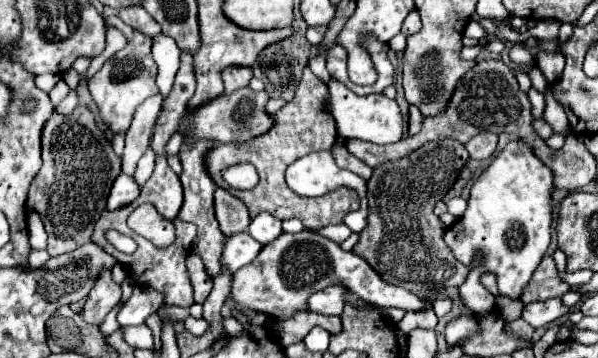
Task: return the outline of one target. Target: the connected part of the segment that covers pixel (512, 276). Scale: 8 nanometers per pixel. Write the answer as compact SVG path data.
M521 140L511 142L503 152L499 152L491 166L473 184L465 214L443 234L445 244L459 262L473 264L475 254L481 256L481 264L475 266L459 286L459 298L471 314L489 316L497 312L497 298L479 282L479 276L487 270L497 276L499 296L511 300L523 296L551 240L551 192L553 182L549 168L545 168L545 164L541 164L533 150Z

